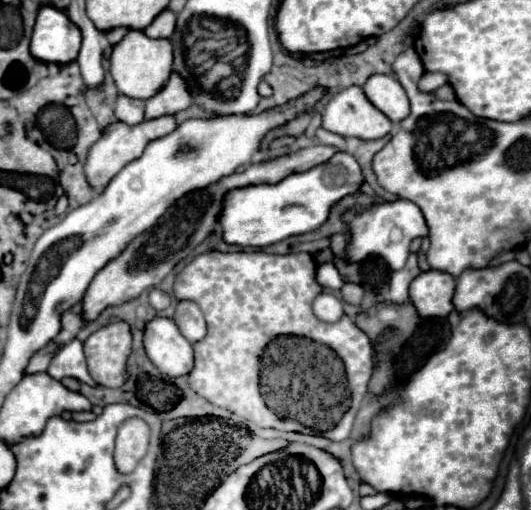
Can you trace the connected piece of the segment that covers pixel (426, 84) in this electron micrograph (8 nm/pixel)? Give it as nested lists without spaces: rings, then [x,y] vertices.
[[[424,73],[422,77],[420,77],[420,83],[418,83],[418,87],[420,87],[420,91],[424,91],[424,93],[432,93],[432,91],[436,91],[438,87],[442,87],[442,85],[446,85],[448,83],[448,75],[444,75],[444,73]]]

